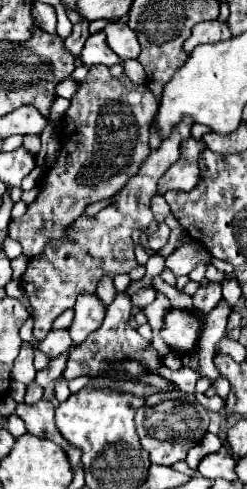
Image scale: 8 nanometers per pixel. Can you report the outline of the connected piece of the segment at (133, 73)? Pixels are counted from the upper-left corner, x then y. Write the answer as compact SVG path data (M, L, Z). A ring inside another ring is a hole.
M133 59L133 61L123 61L123 65L125 65L125 75L127 75L133 83L145 83L145 81L147 81L147 75L145 75L145 71L143 71L143 67L141 67L141 63L139 63L137 59Z

